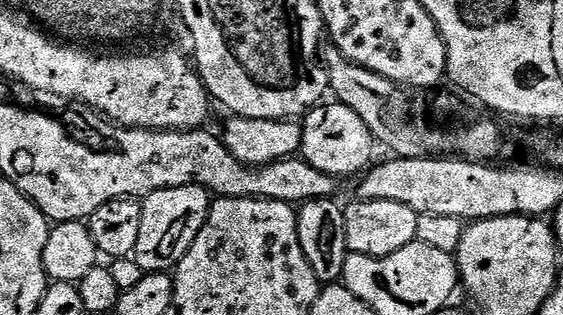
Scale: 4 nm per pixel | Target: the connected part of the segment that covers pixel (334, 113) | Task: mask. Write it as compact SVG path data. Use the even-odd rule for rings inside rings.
M339 103L331 104L317 104L303 118L300 135L302 157L318 171L327 173L335 179L348 177L351 173L363 174L373 160L371 159L373 135L366 127L366 123L362 123L362 119L358 119L358 115L350 111L350 107Z

